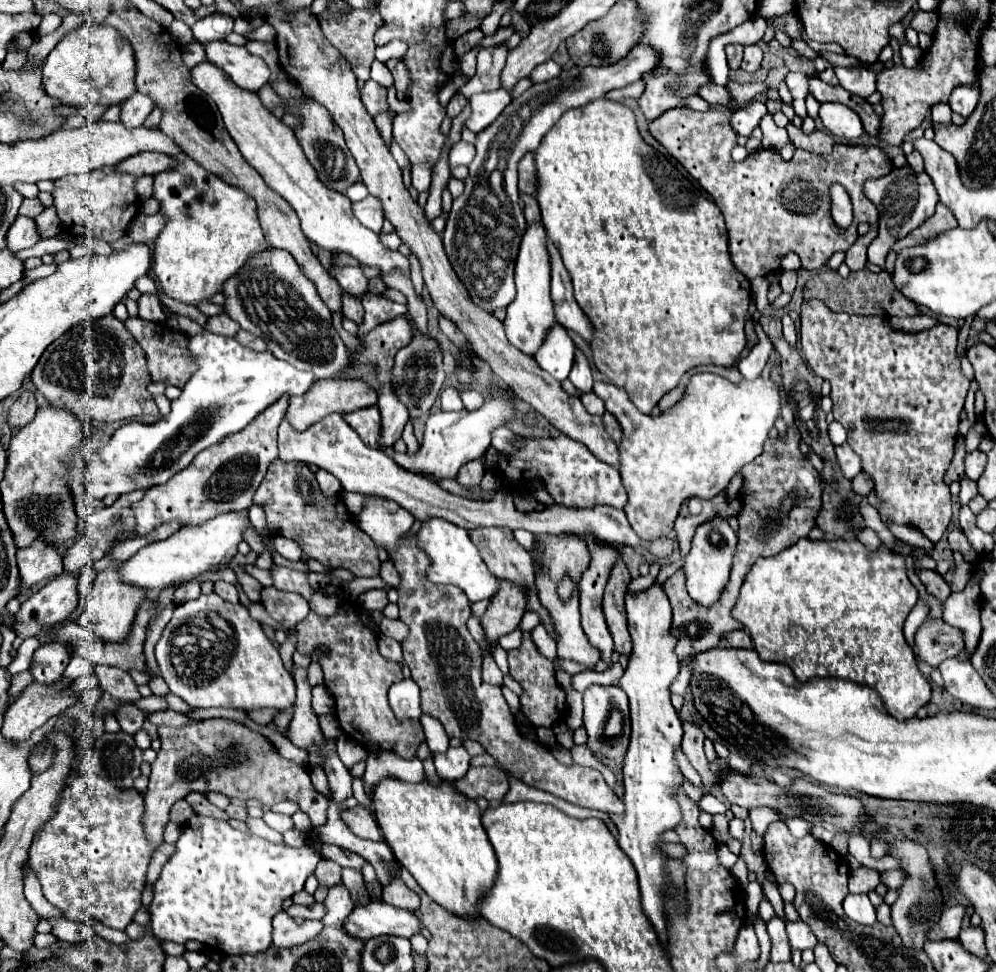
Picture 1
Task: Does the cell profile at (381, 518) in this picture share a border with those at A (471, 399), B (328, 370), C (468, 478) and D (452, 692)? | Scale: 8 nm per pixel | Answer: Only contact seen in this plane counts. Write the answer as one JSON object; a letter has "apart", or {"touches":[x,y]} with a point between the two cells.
{"A":"apart","B":"apart","C":"apart","D":{"touches":[397,541]}}

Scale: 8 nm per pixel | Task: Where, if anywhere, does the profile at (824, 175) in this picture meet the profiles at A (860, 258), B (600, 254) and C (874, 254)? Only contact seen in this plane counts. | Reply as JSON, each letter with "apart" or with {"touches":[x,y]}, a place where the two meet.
{"A":{"touches":[852,243]},"B":{"touches":[728,241]},"C":{"touches":[869,198]}}

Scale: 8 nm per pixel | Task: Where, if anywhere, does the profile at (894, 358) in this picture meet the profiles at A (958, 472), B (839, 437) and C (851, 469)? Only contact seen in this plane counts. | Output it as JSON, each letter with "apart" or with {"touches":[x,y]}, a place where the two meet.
{"A":{"touches":[949,462]},"B":{"touches":[844,428]},"C":{"touches":[857,453]}}

